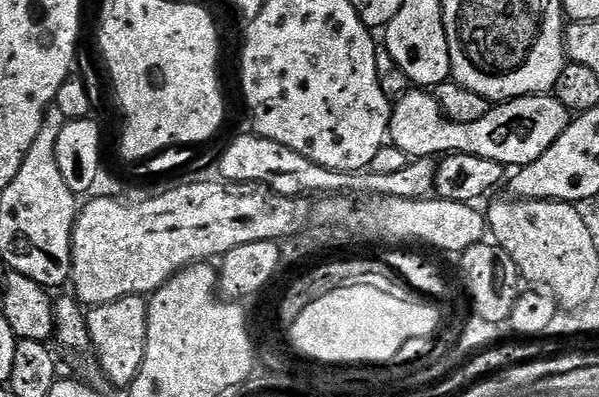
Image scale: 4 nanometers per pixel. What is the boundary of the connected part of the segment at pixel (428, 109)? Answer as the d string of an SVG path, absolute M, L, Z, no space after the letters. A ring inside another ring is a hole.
M409 90L392 104L388 140L410 158L440 158L445 154L461 152L478 158L490 158L505 166L519 166L542 158L542 154L546 154L546 150L550 150L550 146L558 142L562 130L566 130L569 119L570 113L566 106L562 106L562 102L558 102L554 94L541 94L519 96L516 100L497 103L489 107L487 114L483 118L478 118L478 122L450 122L441 112L440 103L436 101L431 91Z

